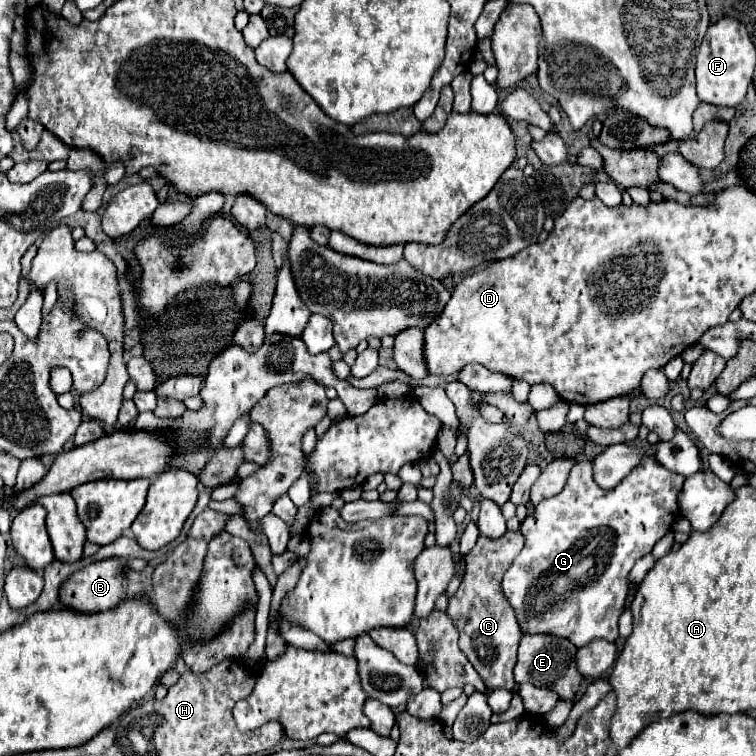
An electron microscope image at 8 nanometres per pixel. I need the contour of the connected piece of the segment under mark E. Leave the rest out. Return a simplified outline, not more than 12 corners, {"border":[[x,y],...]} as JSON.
{"border":[[523,635],[517,683],[579,691],[577,647],[563,637]]}

